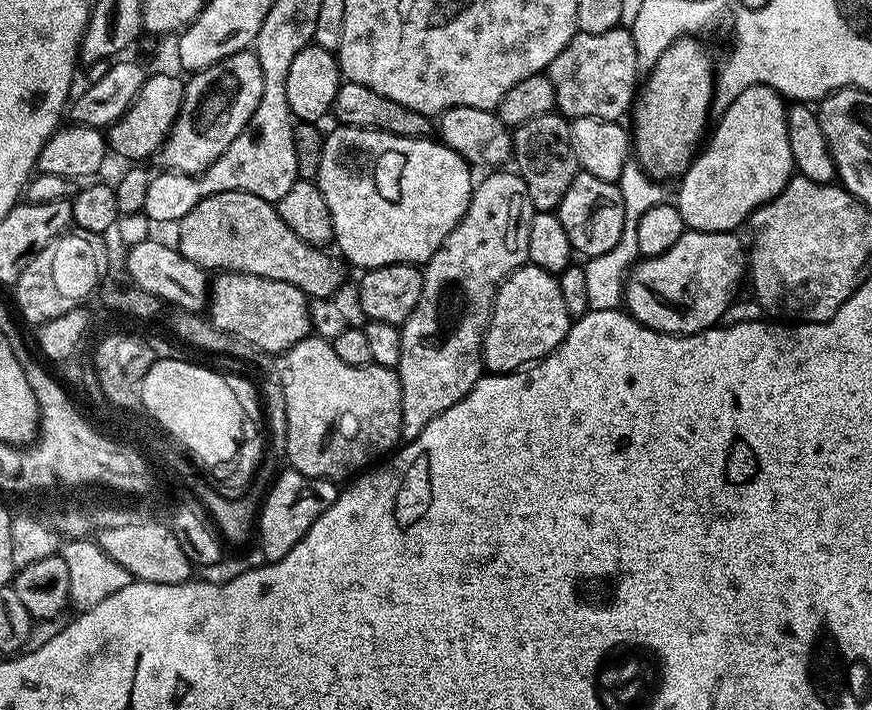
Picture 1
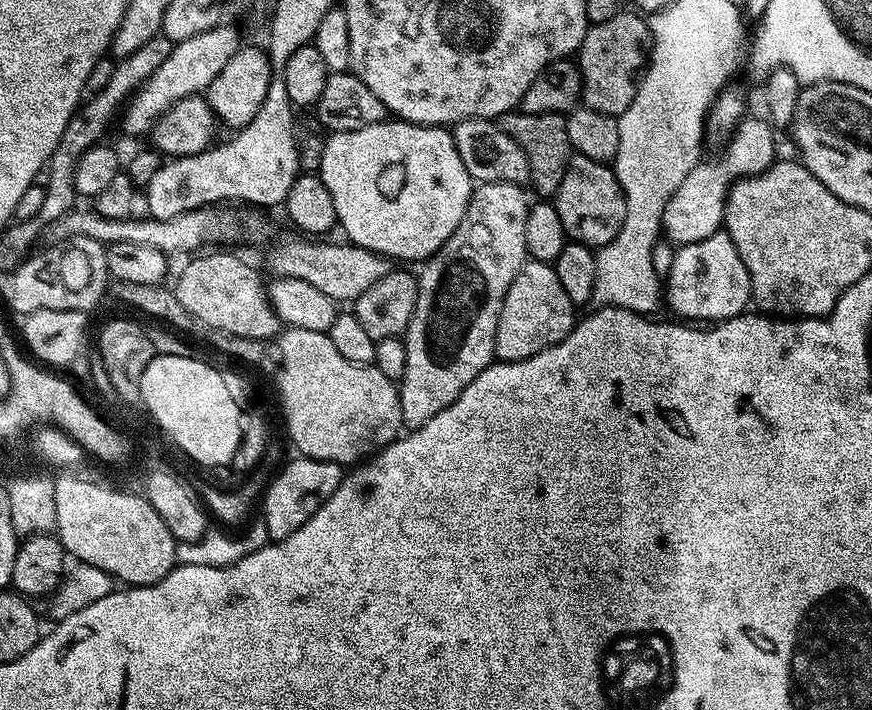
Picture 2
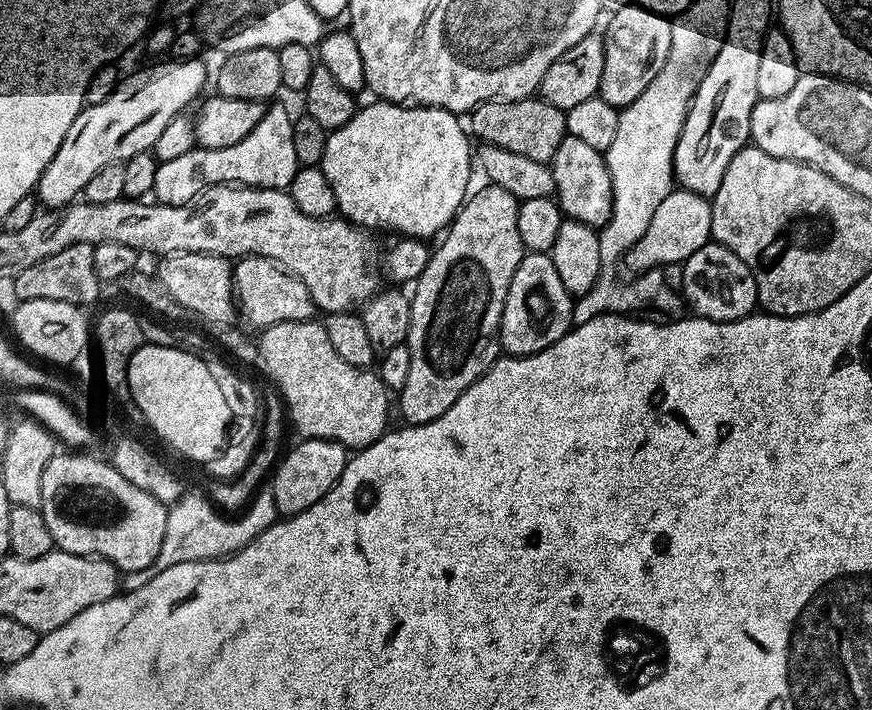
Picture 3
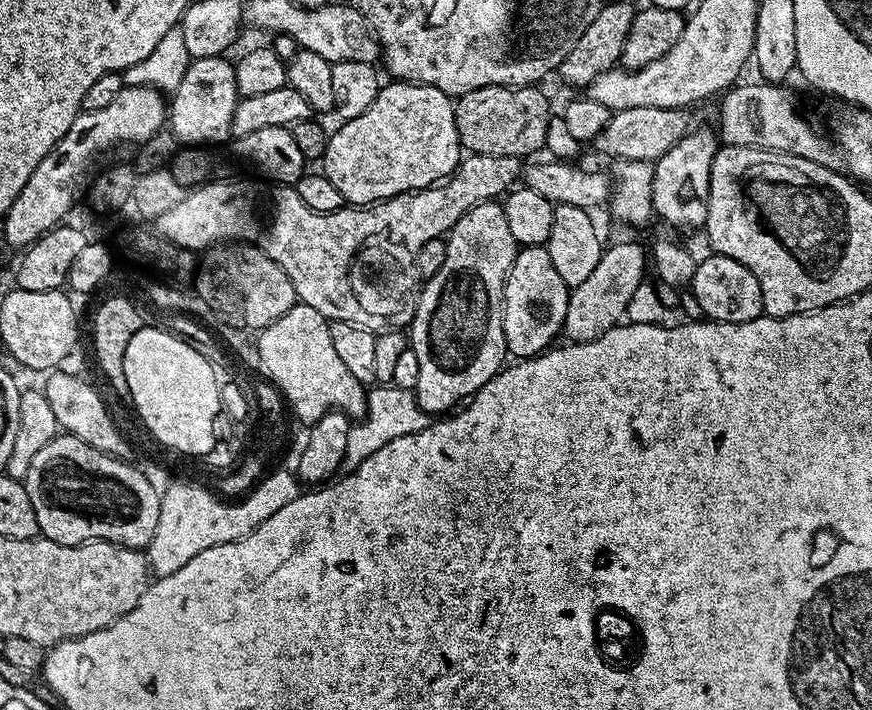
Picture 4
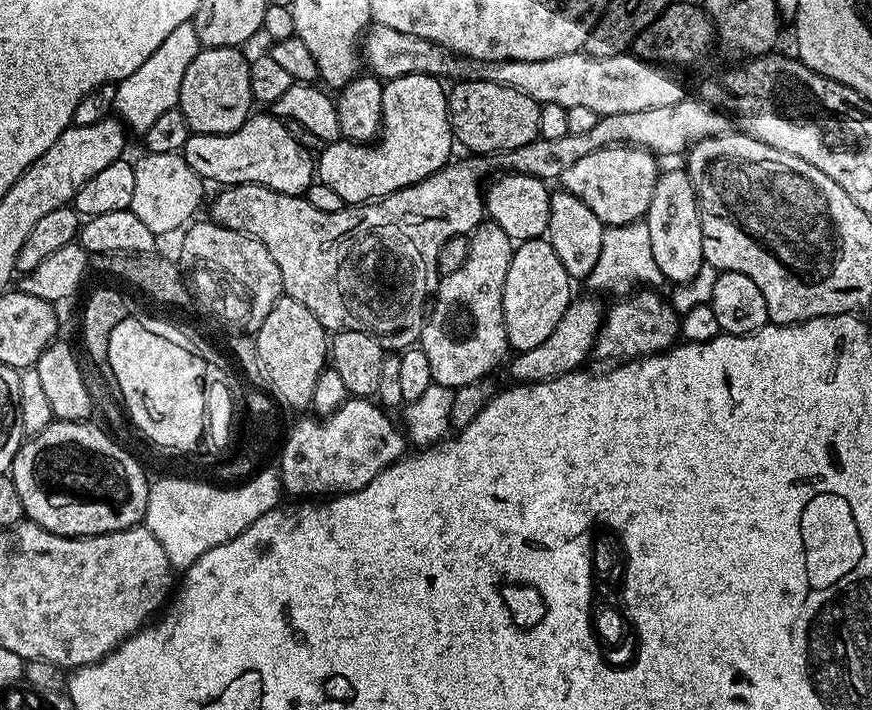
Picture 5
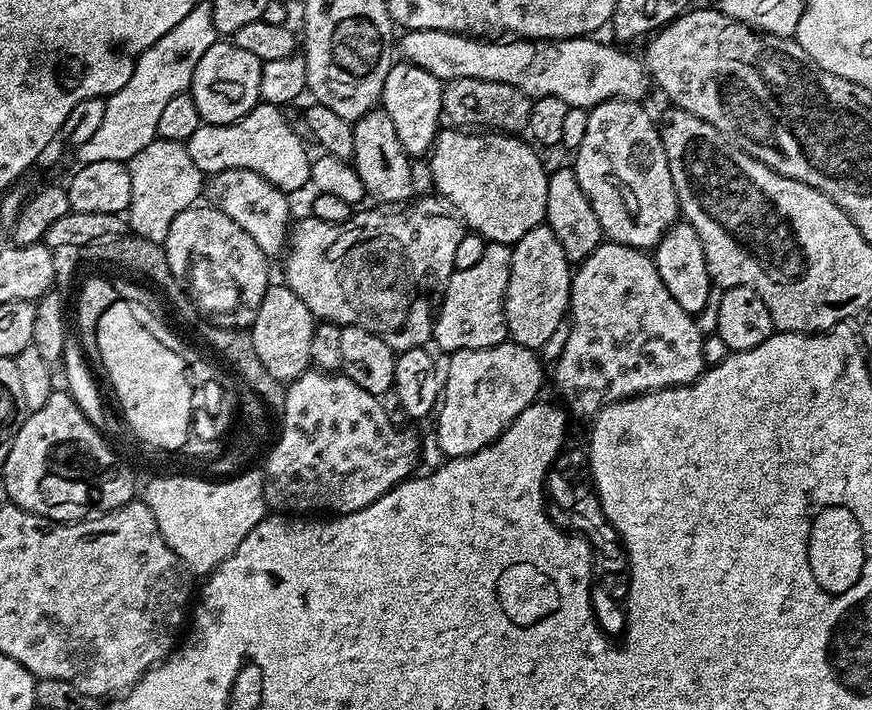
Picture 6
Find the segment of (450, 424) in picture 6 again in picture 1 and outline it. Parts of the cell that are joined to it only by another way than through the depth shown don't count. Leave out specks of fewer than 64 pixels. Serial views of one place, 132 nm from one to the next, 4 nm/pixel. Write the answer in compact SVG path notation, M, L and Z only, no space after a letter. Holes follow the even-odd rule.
M750 86L730 102L725 112L719 113L706 143L699 149L692 164L679 177L680 189L676 192L674 205L681 212L685 229L694 232L736 232L752 213L770 202L794 175L788 133L788 108L785 97L770 86Z

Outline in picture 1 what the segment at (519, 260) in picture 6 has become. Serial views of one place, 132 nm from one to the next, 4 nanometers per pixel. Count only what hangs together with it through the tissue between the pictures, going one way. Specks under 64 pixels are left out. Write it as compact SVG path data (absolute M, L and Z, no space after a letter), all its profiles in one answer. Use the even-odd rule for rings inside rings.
M525 262L500 284L492 303L492 317L484 331L484 366L489 373L503 374L535 365L566 338L570 317L562 302L560 281L553 273Z

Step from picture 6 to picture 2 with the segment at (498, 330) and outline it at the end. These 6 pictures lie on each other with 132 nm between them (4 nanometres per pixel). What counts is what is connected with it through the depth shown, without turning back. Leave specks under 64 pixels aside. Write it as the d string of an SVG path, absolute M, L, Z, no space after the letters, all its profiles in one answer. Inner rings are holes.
M506 182L477 183L472 189L472 197L466 206L466 214L462 214L462 222L458 222L454 234L450 234L447 242L421 267L425 268L418 272L418 302L414 310L414 318L402 337L406 346L406 374L399 385L399 389L405 429L415 430L422 427L427 420L434 418L434 414L438 414L446 406L453 404L462 394L462 390L466 390L466 386L470 386L470 382L474 382L474 378L478 378L478 374L482 374L482 370L486 370L489 364L493 363L496 355L496 327L502 310L502 302L506 298L506 290L510 290L518 270L529 259L528 247L526 246L526 214L530 207L530 200L524 197L524 191L525 189L518 184L507 184Z

